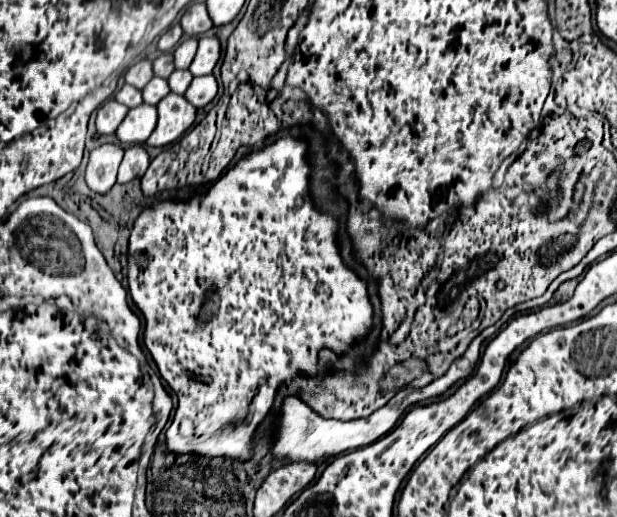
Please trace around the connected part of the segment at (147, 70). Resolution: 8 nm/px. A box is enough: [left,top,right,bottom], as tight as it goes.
[125,60,153,90]

